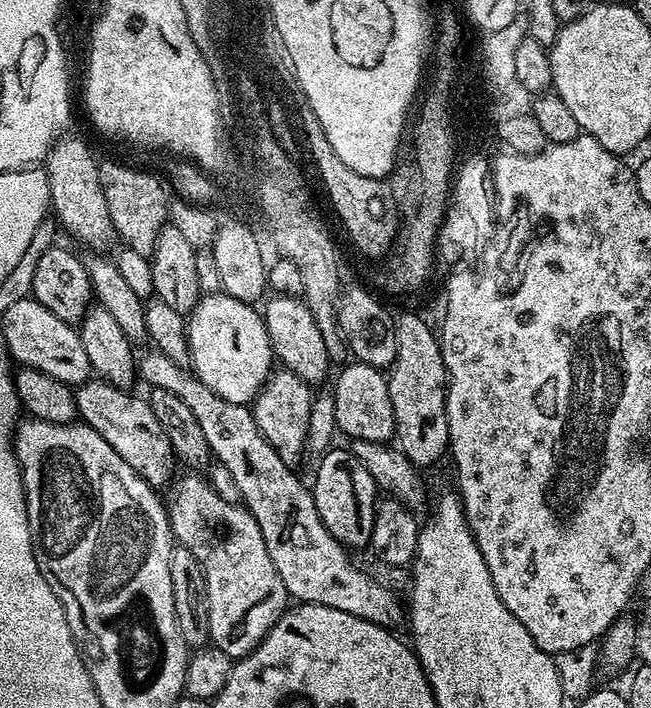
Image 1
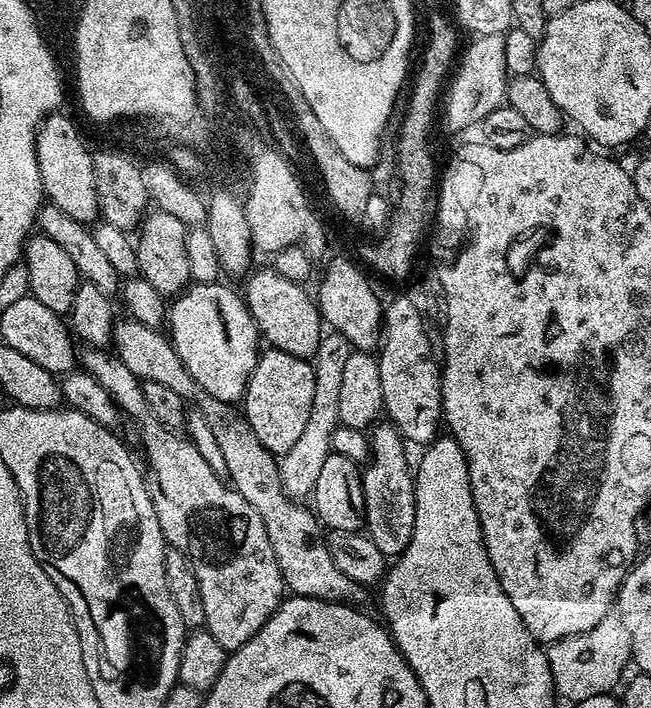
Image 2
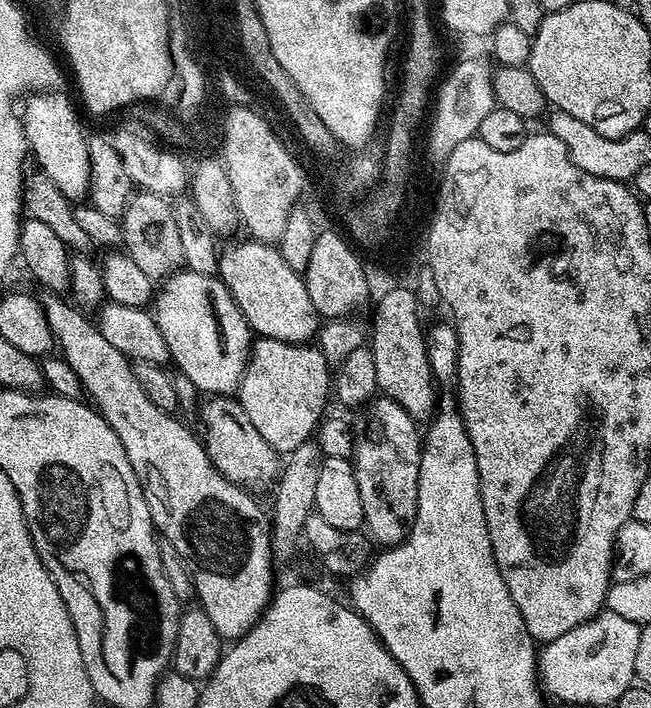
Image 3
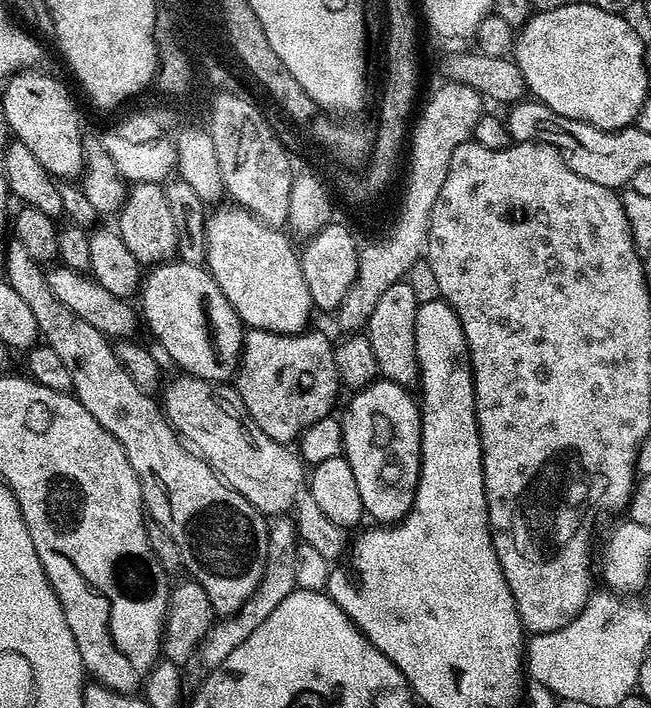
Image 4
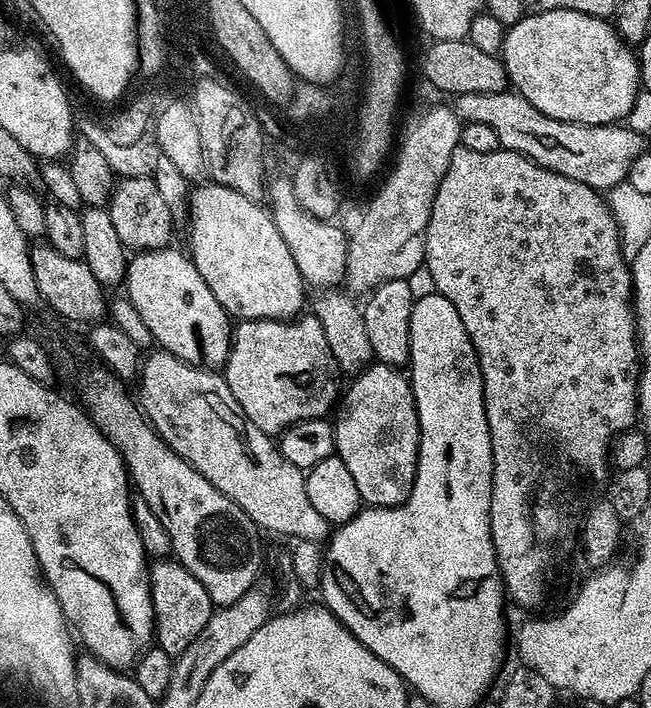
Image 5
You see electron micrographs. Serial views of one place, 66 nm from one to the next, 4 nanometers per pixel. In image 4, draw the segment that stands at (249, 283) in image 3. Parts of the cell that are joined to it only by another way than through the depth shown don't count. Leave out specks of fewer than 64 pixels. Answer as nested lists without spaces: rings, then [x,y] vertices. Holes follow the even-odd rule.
[[[239,206],[228,207],[232,208],[217,207],[217,212],[209,215],[206,226],[206,267],[222,294],[226,294],[226,302],[234,306],[245,329],[257,328],[291,336],[305,331],[314,305],[297,249],[292,249],[283,231],[262,223],[254,213]]]

